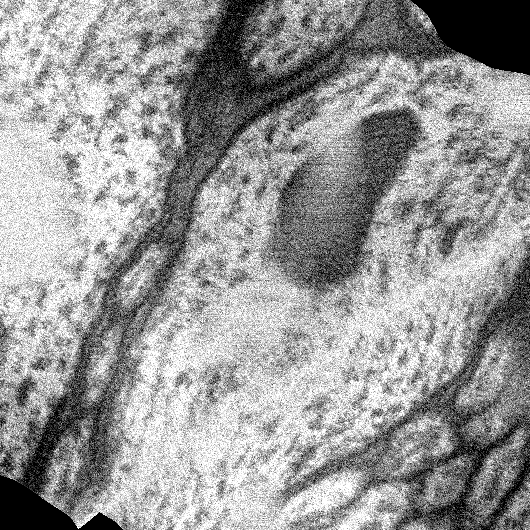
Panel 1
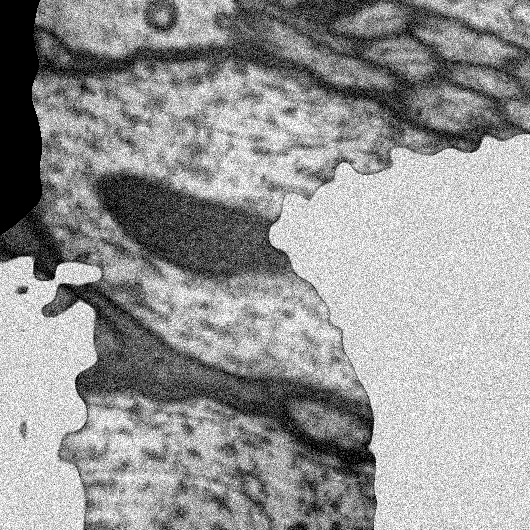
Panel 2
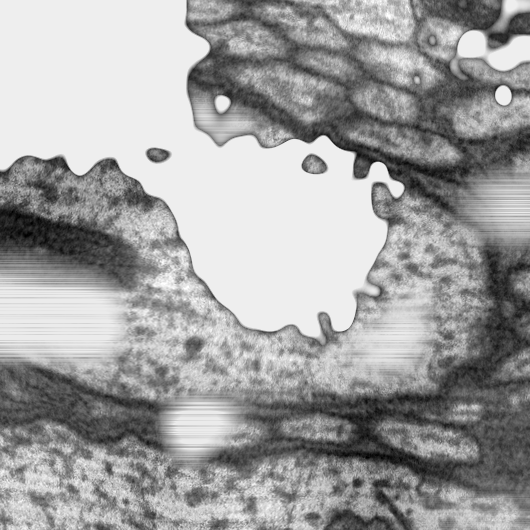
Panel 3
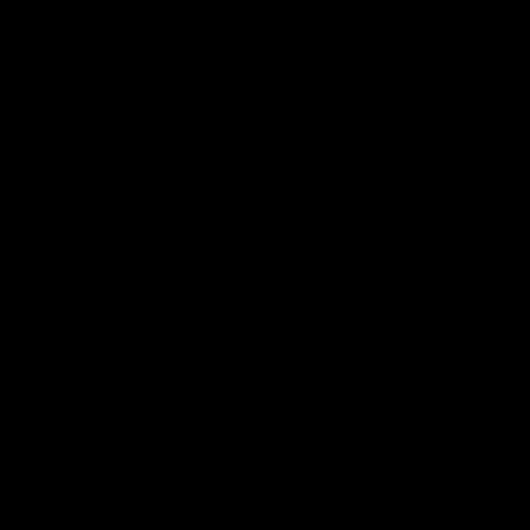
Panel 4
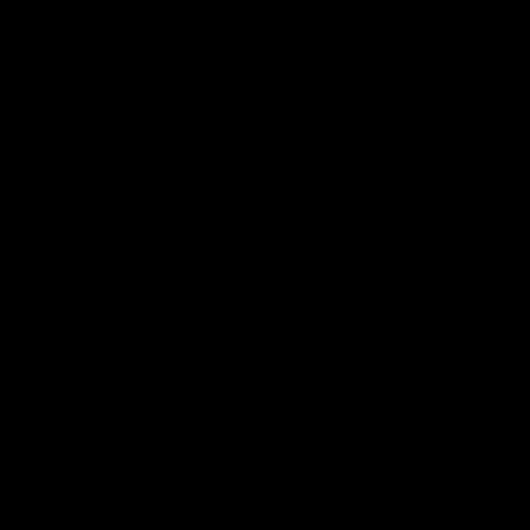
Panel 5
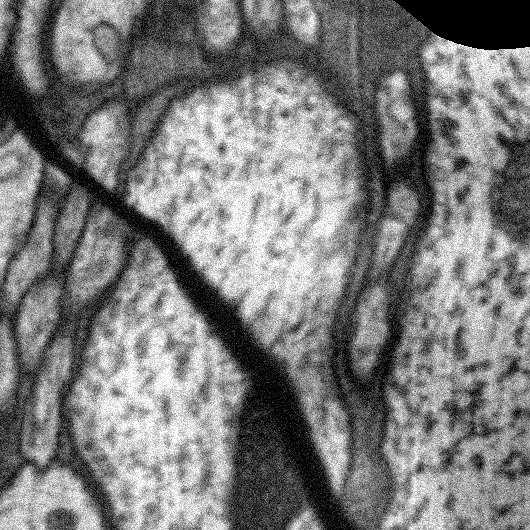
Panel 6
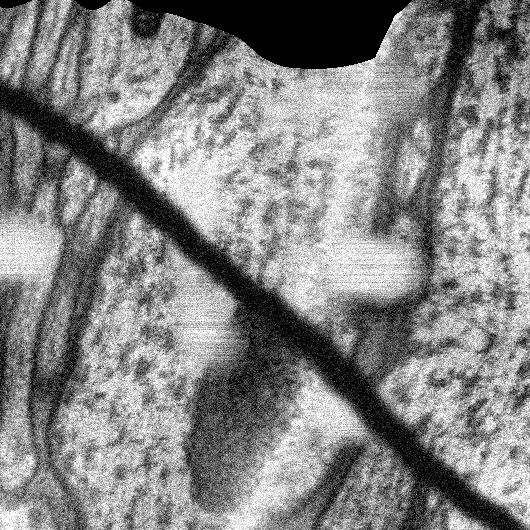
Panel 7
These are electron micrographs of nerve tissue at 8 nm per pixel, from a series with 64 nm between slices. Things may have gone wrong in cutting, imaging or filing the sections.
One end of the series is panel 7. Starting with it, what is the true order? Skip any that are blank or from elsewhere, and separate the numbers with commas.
7, 1, 2, 6, 3

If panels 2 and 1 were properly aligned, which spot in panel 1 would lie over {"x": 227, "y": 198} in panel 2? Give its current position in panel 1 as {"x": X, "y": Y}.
{"x": 372, "y": 215}

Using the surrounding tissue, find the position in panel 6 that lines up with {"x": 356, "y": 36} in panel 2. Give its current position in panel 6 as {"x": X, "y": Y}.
{"x": 16, "y": 356}

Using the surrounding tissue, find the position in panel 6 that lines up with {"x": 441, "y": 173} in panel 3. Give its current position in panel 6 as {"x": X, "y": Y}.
{"x": 120, "y": 144}

